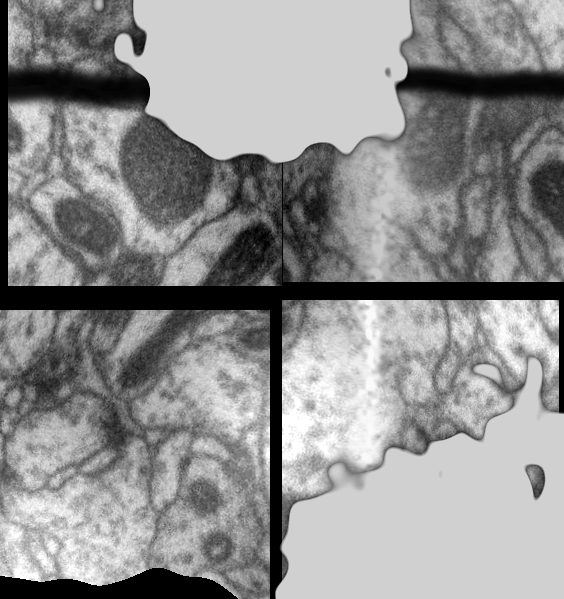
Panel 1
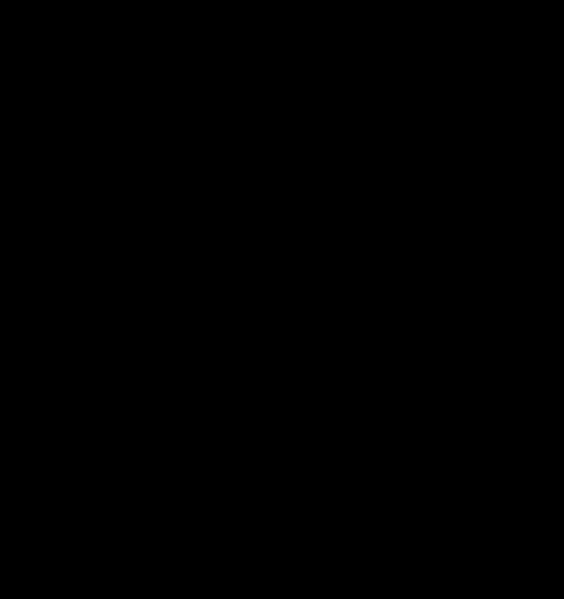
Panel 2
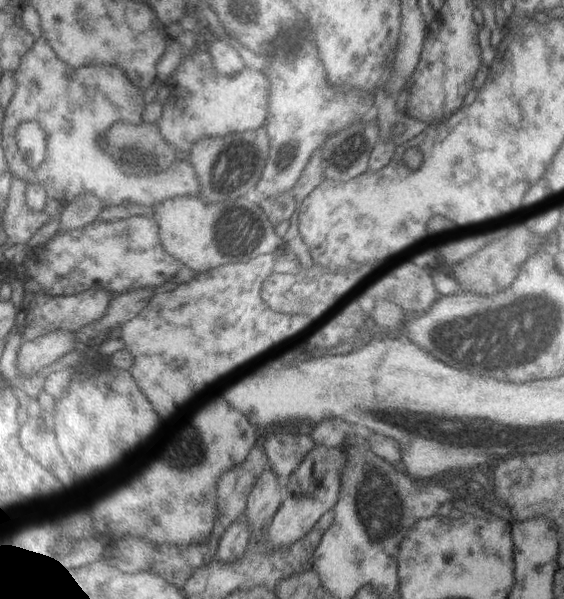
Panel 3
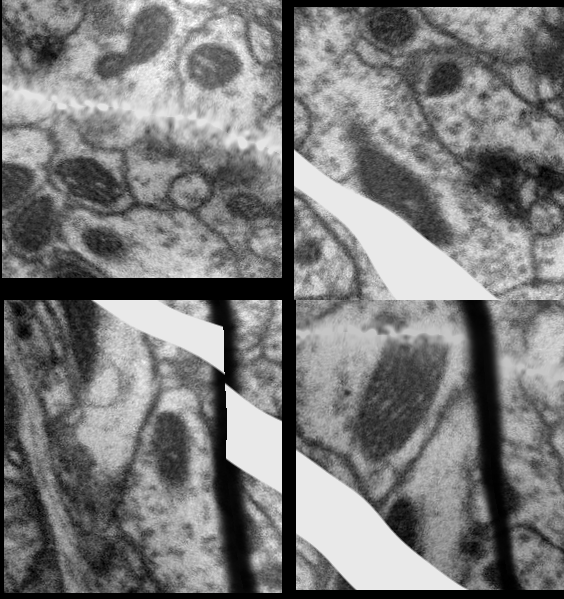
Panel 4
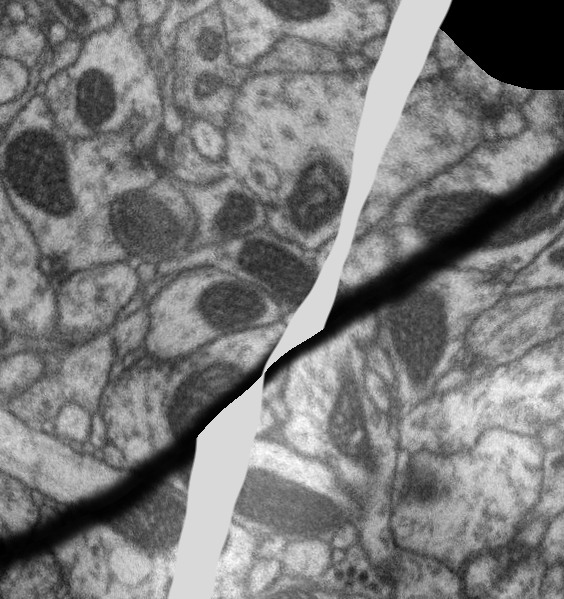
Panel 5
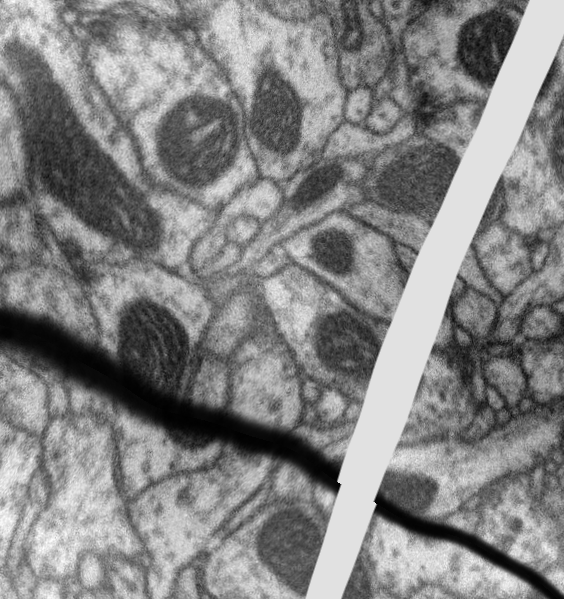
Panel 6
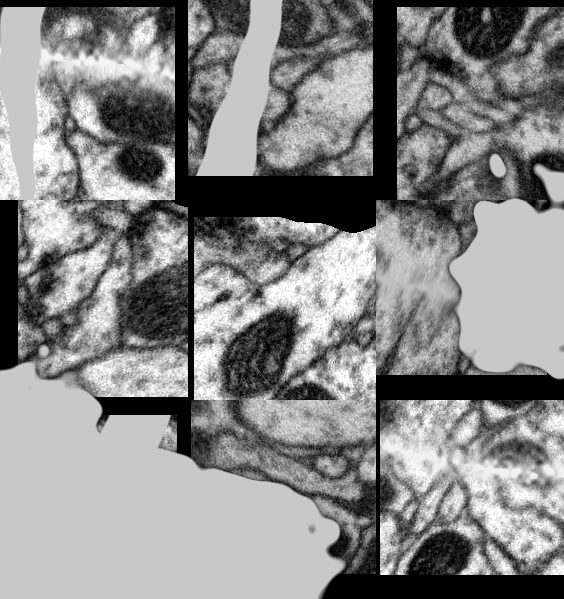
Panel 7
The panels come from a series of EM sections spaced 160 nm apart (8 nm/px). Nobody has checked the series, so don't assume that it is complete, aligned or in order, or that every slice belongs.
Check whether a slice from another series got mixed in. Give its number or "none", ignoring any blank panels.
none

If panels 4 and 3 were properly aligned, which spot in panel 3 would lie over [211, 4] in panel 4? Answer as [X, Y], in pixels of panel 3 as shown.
[22, 24]

